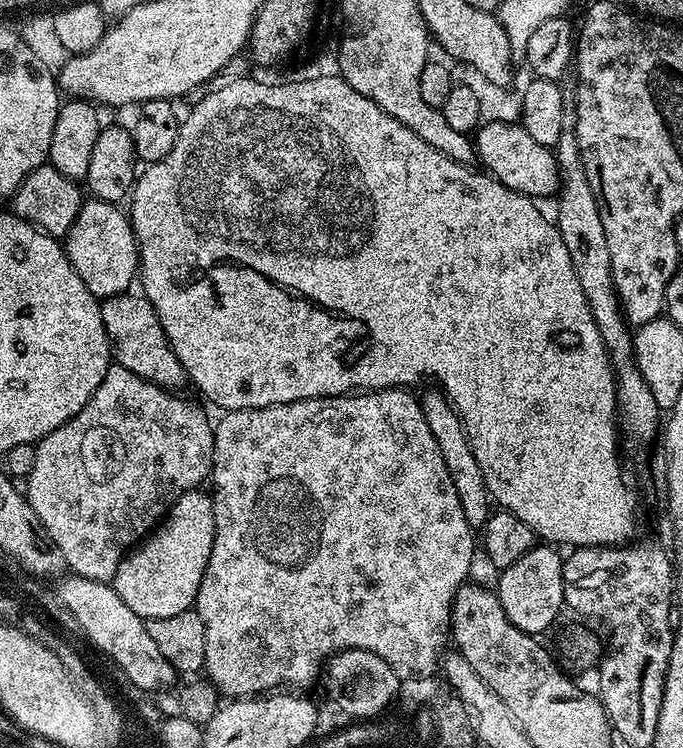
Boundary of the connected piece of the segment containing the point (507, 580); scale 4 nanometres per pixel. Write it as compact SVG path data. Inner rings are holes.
M552 546L532 548L518 562L499 573L500 581L494 584L494 591L500 600L502 610L506 610L506 618L518 626L518 630L529 632L539 637L560 616L560 608L564 603L564 560L557 549Z

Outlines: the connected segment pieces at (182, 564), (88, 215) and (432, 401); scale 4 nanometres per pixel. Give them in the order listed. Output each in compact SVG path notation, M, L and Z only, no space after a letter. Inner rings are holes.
M204 490L182 494L167 516L124 557L110 581L113 590L144 621L189 611L195 605L198 586L202 586L215 533L211 495Z
M95 198L85 199L84 205L78 210L78 218L74 218L74 226L70 226L68 235L63 237L64 253L70 258L70 266L86 282L86 290L97 298L117 296L133 287L140 267L140 247L136 245L136 235L132 229L132 221L127 215L120 213L115 204Z
M435 391L419 393L420 409L426 418L426 426L430 426L430 434L434 434L434 442L438 442L442 462L446 462L446 470L450 470L450 482L454 482L454 490L458 490L458 502L462 502L462 515L466 517L466 522L472 529L483 529L488 517L494 511L494 504L486 486L486 478L482 478L478 458L474 458L474 450L470 450L470 442L466 438L466 430L462 426L460 415L452 409L452 404L443 391Z

